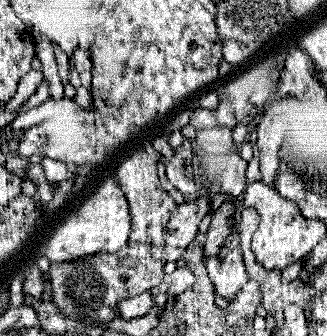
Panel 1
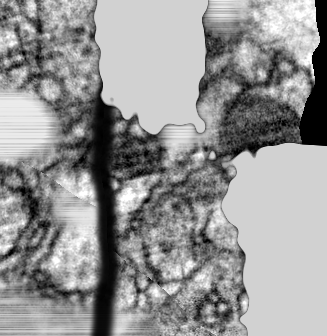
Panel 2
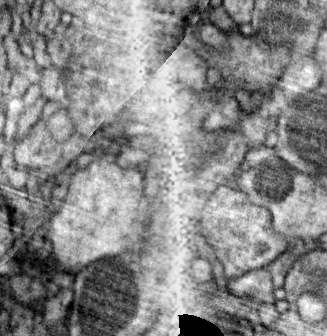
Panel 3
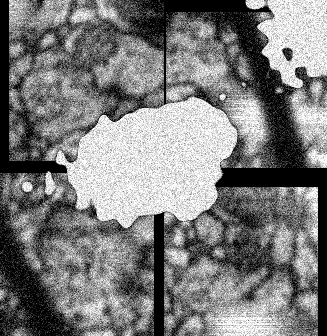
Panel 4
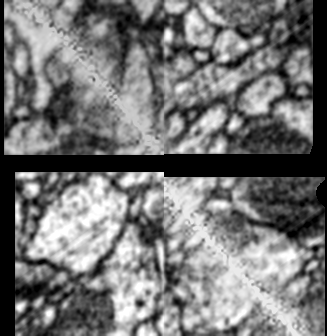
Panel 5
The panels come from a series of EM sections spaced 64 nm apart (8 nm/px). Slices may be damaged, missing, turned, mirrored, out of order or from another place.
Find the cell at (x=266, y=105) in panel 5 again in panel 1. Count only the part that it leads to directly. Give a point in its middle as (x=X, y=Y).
(x=272, y=130)

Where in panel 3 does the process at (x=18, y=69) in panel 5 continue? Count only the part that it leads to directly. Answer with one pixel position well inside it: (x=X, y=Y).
(x=13, y=111)

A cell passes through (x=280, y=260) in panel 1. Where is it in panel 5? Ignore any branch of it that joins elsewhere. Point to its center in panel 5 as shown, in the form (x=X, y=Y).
(x=275, y=257)

